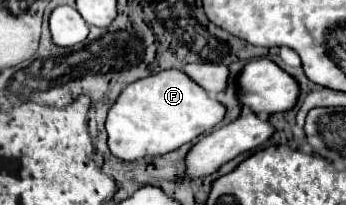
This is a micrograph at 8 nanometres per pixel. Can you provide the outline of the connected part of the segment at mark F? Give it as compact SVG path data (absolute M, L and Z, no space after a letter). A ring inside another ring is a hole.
M168 69L128 85L108 111L106 131L112 155L124 161L134 161L146 155L164 155L176 151L184 143L208 133L224 119L226 107L212 99L184 71Z

